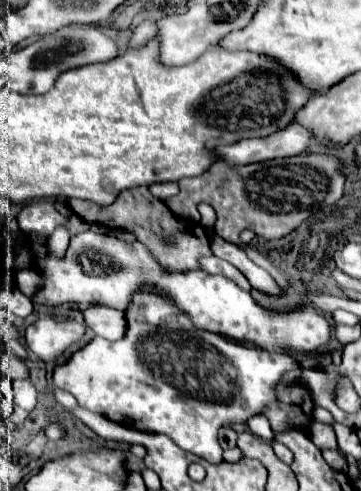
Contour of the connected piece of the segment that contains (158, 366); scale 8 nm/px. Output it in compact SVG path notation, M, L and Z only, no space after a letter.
M151 290L137 292L125 316L129 322L129 332L123 340L109 342L103 338L93 338L85 348L75 352L67 364L55 368L55 388L73 394L79 406L103 414L111 422L123 424L133 430L165 434L183 450L197 454L209 462L223 460L223 450L218 441L219 428L247 424L247 420L257 414L271 420L271 428L275 434L299 430L309 436L309 426L313 422L311 414L315 406L311 392L301 382L283 380L285 372L299 368L299 360L285 354L273 354L267 350L241 346L213 332L197 330L171 300Z

